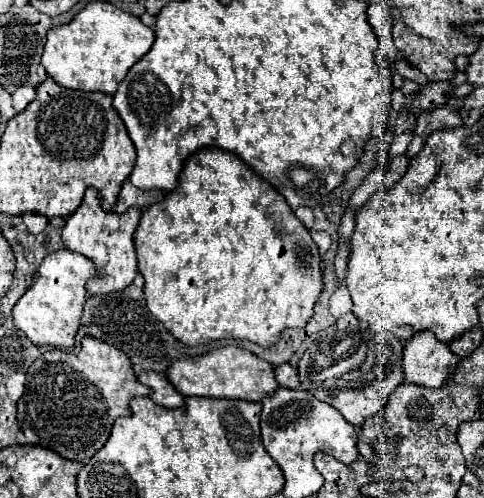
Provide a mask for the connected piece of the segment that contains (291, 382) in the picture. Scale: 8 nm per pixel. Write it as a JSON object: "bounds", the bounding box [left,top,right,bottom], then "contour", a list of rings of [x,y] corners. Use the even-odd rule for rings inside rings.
{"bounds":[275,364,299,388],"contour":[[[281,364],[275,368],[275,376],[277,376],[277,382],[285,388],[299,388],[299,376],[297,376],[297,370],[291,366],[291,364]]]}

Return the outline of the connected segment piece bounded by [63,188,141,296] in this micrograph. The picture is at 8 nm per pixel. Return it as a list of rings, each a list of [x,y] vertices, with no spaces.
[[[87,188],[81,206],[75,210],[75,214],[71,214],[67,218],[65,228],[63,228],[65,248],[93,260],[93,264],[97,268],[97,276],[91,278],[91,282],[87,284],[89,294],[101,296],[101,294],[109,294],[109,292],[119,292],[133,282],[133,278],[137,274],[137,256],[135,256],[135,246],[133,246],[133,234],[139,224],[139,218],[141,218],[141,208],[137,208],[137,206],[129,208],[125,214],[103,212],[98,192],[94,188]]]

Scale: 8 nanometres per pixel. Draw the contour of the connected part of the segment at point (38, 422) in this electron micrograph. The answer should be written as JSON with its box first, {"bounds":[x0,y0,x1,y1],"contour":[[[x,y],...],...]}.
{"bounds":[17,336,151,462],"contour":[[[85,336],[81,342],[79,352],[67,352],[67,350],[51,350],[45,352],[43,358],[37,358],[29,372],[27,372],[27,388],[23,398],[17,404],[17,420],[21,424],[21,430],[27,438],[27,444],[39,444],[43,448],[49,448],[57,454],[61,454],[67,460],[79,460],[85,462],[97,454],[97,450],[103,448],[107,442],[113,422],[119,416],[129,416],[131,408],[129,402],[135,396],[149,396],[151,388],[141,384],[133,372],[133,364],[115,346],[95,340],[91,336]]]}

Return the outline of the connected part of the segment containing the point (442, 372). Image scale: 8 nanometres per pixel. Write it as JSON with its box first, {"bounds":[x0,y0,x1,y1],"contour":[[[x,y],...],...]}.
{"bounds":[403,332,459,388],"contour":[[[417,332],[403,350],[405,380],[425,388],[439,388],[457,370],[459,358],[431,332]]]}

